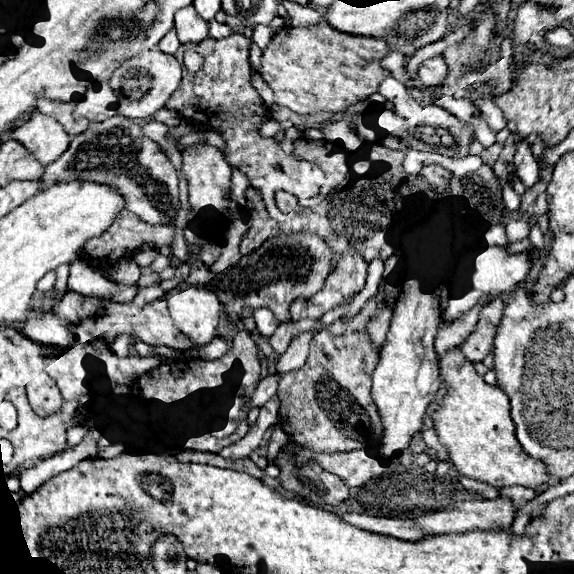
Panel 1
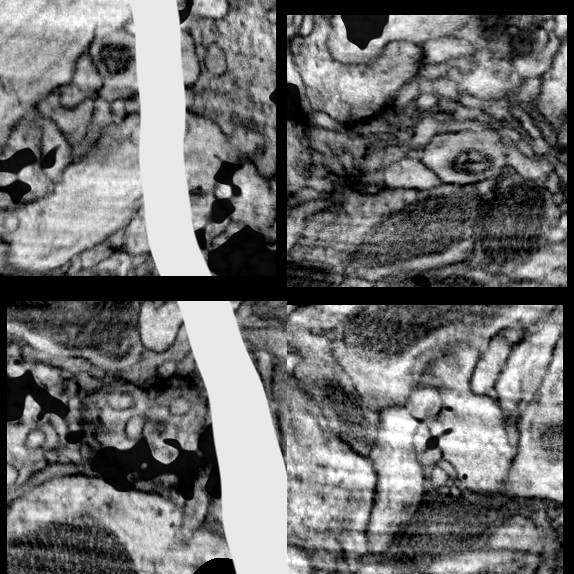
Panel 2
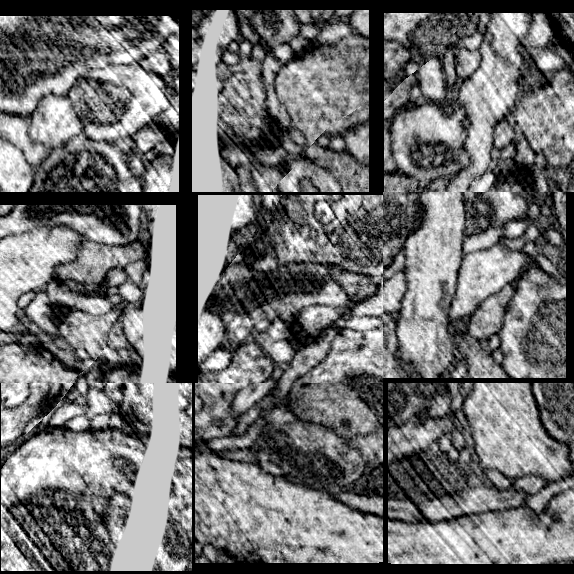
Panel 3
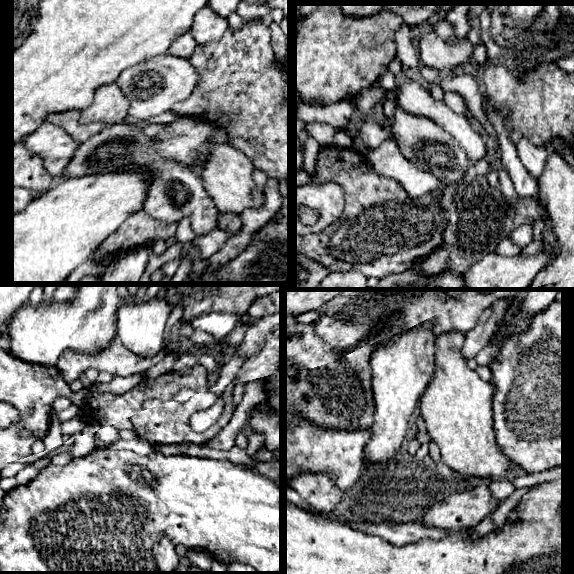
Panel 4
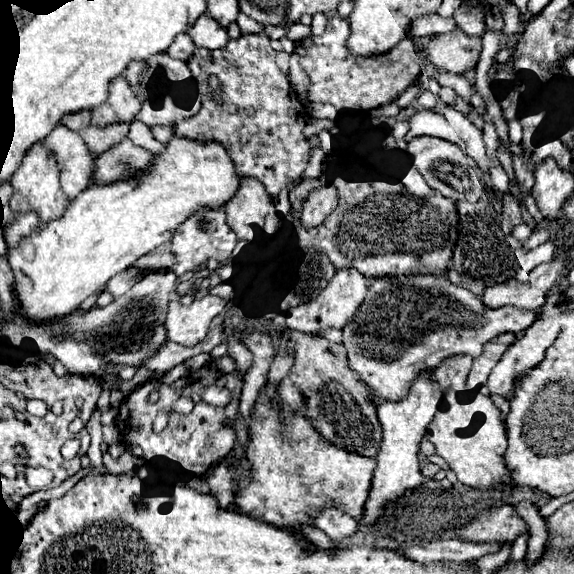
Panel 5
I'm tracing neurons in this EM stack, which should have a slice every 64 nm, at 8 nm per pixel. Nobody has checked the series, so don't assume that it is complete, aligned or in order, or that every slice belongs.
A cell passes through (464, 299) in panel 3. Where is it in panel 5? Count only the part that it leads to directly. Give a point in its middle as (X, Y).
(522, 295)

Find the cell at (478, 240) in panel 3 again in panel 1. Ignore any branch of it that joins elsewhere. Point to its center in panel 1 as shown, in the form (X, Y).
(498, 236)

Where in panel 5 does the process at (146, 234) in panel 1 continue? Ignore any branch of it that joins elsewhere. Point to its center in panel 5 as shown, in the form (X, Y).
(158, 259)

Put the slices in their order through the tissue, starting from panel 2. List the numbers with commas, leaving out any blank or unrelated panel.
2, 5, 4, 1, 3

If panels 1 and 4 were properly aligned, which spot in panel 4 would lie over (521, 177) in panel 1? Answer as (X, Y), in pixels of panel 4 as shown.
(515, 184)

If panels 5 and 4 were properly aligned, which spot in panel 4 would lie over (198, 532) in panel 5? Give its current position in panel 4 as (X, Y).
(206, 492)

